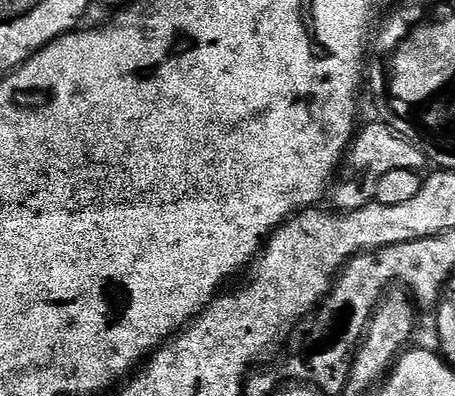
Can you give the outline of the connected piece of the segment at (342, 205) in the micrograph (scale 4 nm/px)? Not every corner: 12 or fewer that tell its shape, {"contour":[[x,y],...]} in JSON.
{"contour":[[383,122],[363,125],[346,153],[333,205],[373,203],[390,170],[420,172],[424,151]]}

